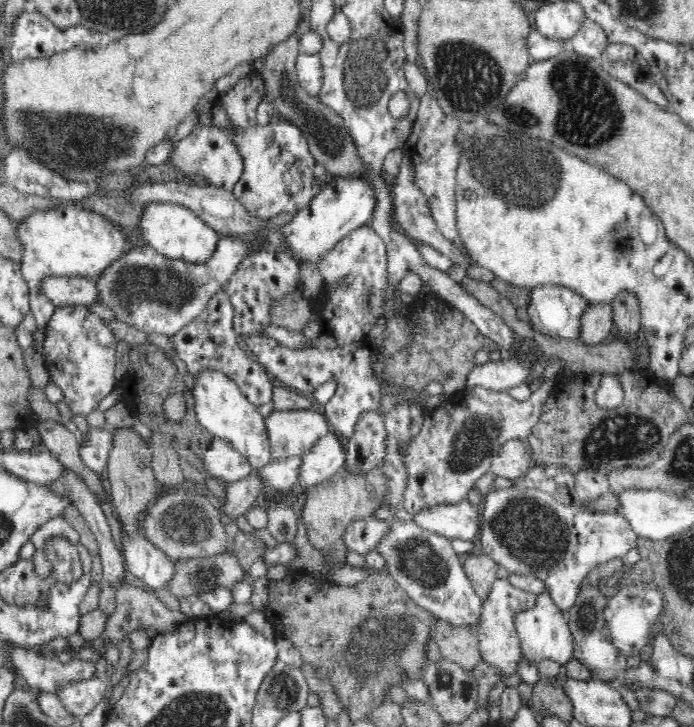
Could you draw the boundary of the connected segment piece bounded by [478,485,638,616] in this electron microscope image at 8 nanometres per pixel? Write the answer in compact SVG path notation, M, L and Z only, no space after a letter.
M520 485L493 488L483 496L480 526L482 554L508 572L533 574L548 585L558 610L566 616L576 604L582 580L597 565L612 558L624 558L636 547L638 536L617 513L584 511L574 502L562 506L547 494Z

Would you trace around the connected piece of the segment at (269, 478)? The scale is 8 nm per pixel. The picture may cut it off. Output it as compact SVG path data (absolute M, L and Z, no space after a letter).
M292 455L284 460L272 460L264 469L258 470L267 487L288 492L298 485L303 470L303 455Z

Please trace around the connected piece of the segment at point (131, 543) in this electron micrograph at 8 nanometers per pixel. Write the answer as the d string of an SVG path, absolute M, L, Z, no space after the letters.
M122 536L123 561L132 575L148 587L166 588L176 578L177 561L157 548L147 538L124 539Z

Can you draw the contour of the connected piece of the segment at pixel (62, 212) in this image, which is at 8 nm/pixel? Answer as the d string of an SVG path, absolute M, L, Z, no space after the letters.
M72 203L48 212L34 212L18 223L18 237L22 241L24 254L20 262L21 271L33 300L30 314L35 316L38 328L50 320L54 304L42 300L40 290L46 278L80 275L97 277L114 262L122 260L130 248L126 229L109 218L93 213Z

